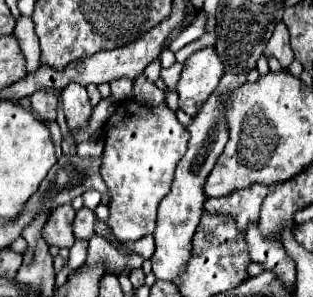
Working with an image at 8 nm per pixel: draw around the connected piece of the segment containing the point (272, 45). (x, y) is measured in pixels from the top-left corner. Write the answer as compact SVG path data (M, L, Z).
M278 22L272 38L270 38L268 44L266 44L264 54L278 58L278 62L280 62L284 68L288 68L290 62L294 60L294 54L292 54L292 50L290 50L290 36L288 36L288 30L286 30L286 24L284 24L284 22Z

